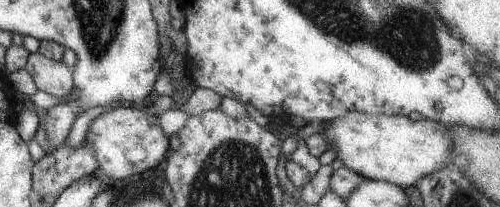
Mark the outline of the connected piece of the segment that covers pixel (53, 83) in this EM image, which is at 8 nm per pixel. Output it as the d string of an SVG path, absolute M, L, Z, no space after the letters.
M39 51L29 54L24 69L40 91L60 98L73 90L72 70L61 61L46 58Z

